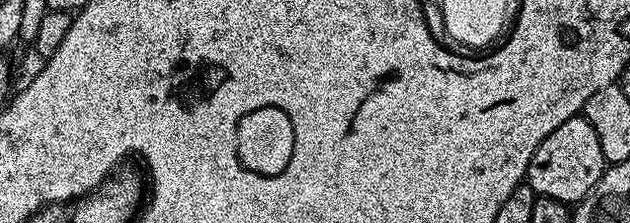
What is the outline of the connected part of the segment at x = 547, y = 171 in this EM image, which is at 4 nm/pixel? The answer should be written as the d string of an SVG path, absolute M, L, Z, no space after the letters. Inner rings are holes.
M579 114L570 117L570 121L562 121L562 125L558 125L558 129L554 129L554 133L550 133L550 137L546 137L538 149L534 149L526 183L537 196L554 197L554 201L575 205L592 192L594 185L598 185L605 166L602 145L598 145L598 137L590 121Z

